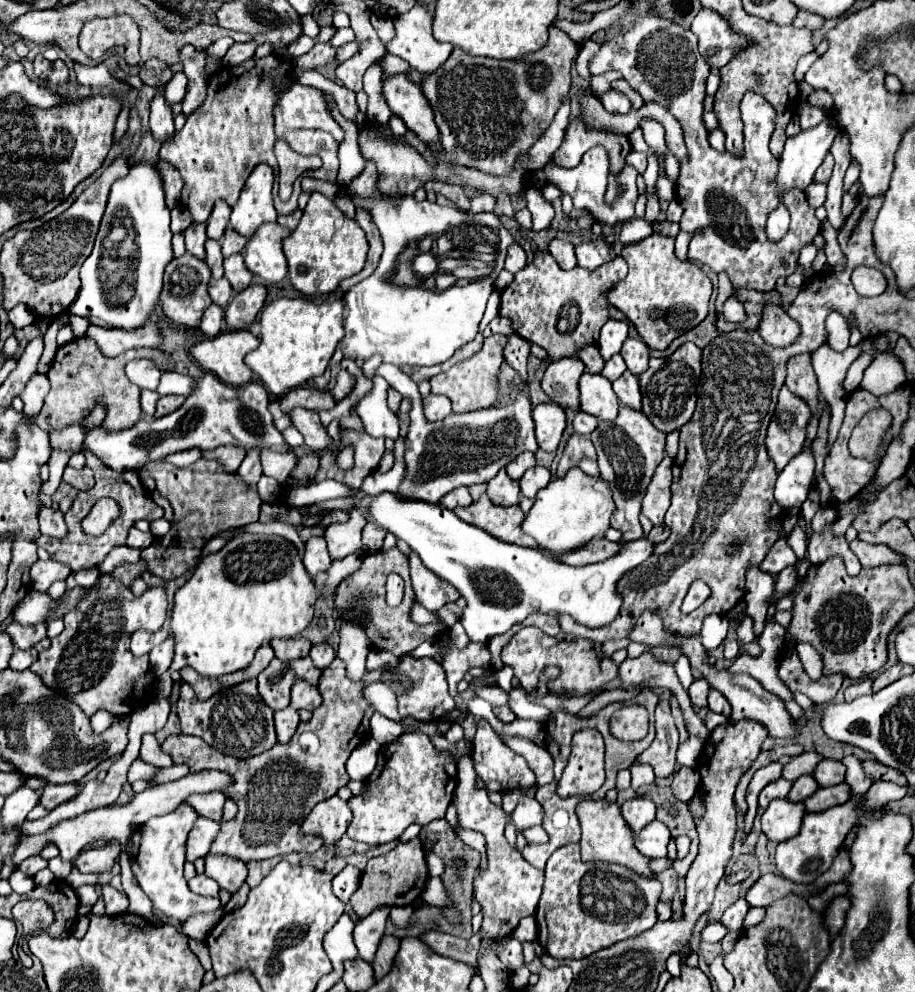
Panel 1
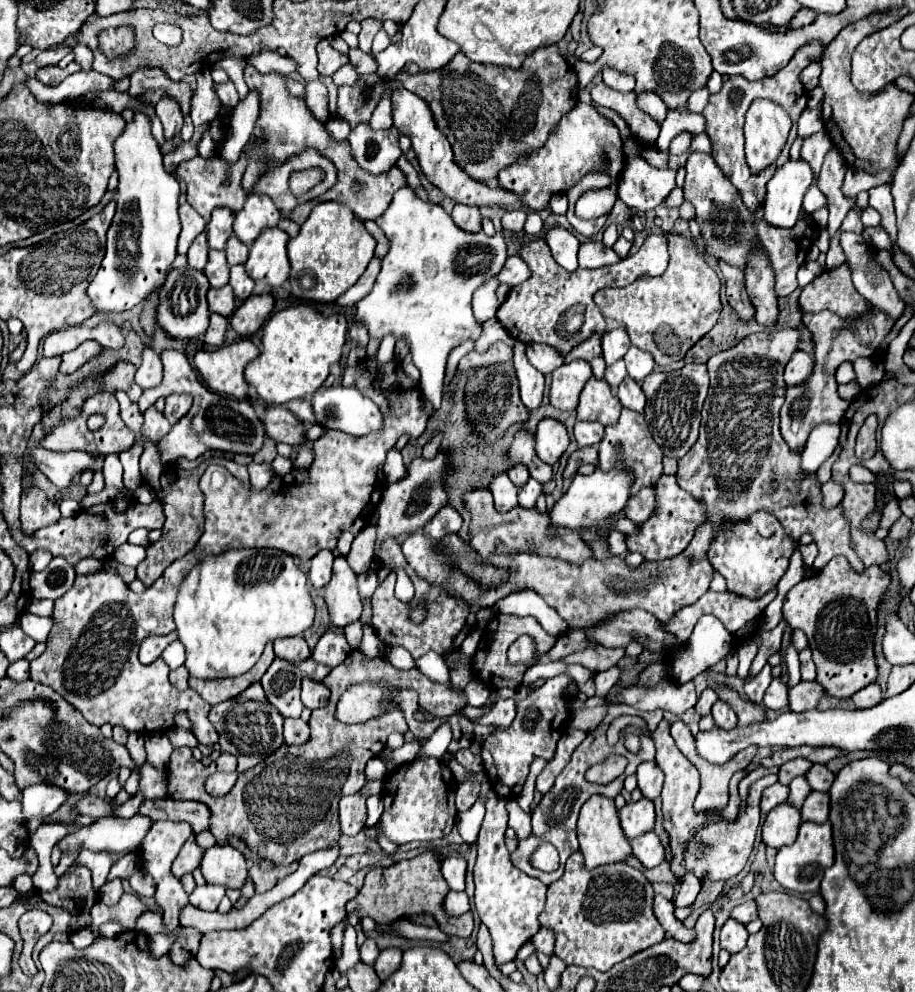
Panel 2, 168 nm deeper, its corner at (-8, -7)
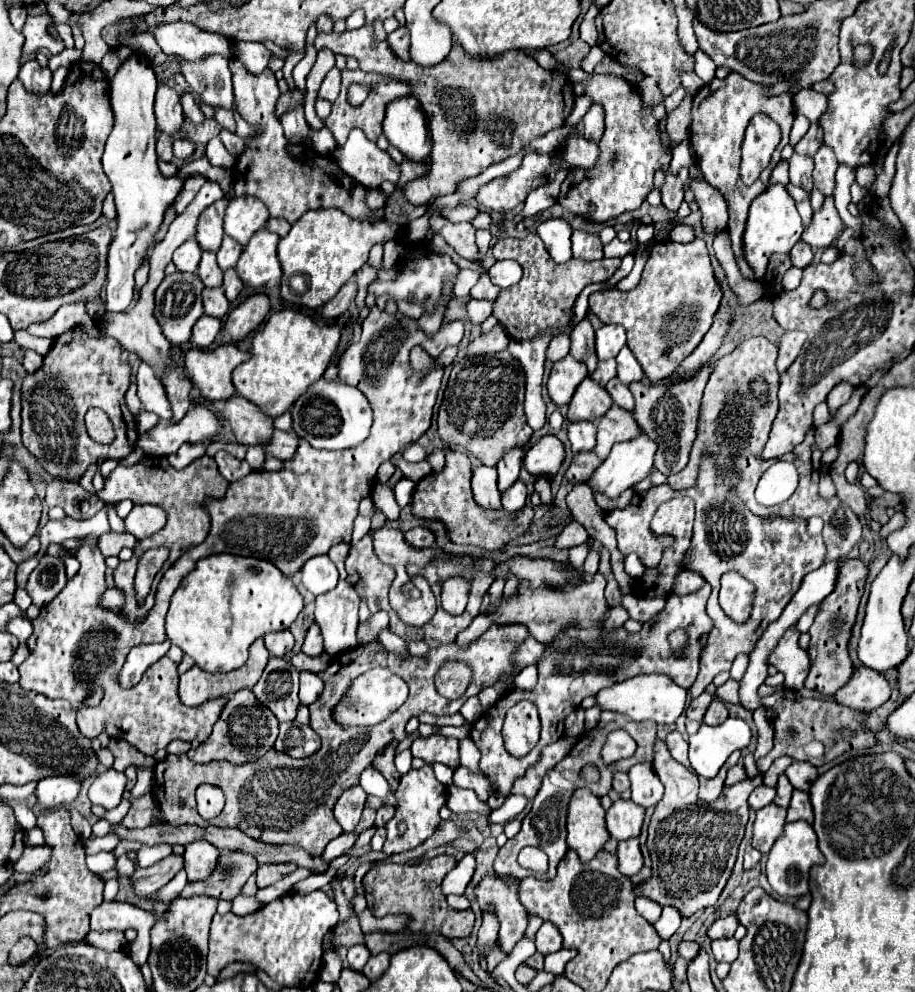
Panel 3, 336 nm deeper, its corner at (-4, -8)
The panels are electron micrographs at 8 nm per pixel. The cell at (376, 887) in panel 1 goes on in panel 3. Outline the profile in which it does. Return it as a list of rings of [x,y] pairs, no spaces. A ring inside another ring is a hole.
[[[451,854],[435,856],[423,860],[419,866],[407,866],[407,864],[381,864],[373,866],[365,878],[363,878],[363,888],[365,888],[365,898],[367,898],[367,908],[373,912],[373,916],[383,918],[387,914],[407,914],[407,930],[411,932],[423,932],[423,934],[441,934],[449,940],[453,938],[467,938],[473,930],[473,910],[447,910],[447,900],[441,890],[441,882],[455,868],[457,860]]]

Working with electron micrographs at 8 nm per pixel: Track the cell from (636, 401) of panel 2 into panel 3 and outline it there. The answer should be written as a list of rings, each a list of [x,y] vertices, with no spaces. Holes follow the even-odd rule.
[[[617,378],[615,380],[609,380],[605,388],[607,388],[607,392],[611,394],[611,398],[613,398],[613,402],[617,406],[621,406],[623,410],[633,410],[633,396],[631,396],[629,388],[623,386]]]

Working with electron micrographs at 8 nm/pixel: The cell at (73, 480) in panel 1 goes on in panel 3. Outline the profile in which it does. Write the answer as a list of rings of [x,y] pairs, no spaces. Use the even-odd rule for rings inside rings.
[[[147,456],[143,458],[141,462],[133,464],[133,466],[117,466],[115,472],[105,480],[105,488],[101,492],[97,492],[97,496],[103,500],[103,502],[111,502],[111,504],[117,504],[125,498],[131,498],[133,504],[153,504],[153,506],[159,506],[167,512],[167,524],[165,528],[161,528],[159,532],[139,540],[133,548],[133,558],[127,560],[127,562],[119,562],[119,566],[113,570],[113,578],[115,578],[115,586],[119,590],[123,590],[125,594],[125,602],[123,606],[119,608],[119,612],[131,622],[131,624],[139,624],[147,612],[153,608],[155,604],[155,592],[157,592],[157,584],[159,584],[159,576],[163,572],[167,572],[175,560],[191,546],[197,546],[201,544],[207,534],[209,534],[209,528],[211,528],[211,518],[205,510],[205,500],[209,498],[219,498],[223,496],[223,492],[227,490],[229,482],[219,474],[217,470],[217,464],[213,458],[209,456],[201,456],[197,460],[193,460],[187,468],[183,470],[175,470],[165,458],[153,458],[153,456]],[[157,546],[167,546],[171,550],[169,554],[169,560],[163,564],[161,568],[161,574],[155,576],[153,580],[153,588],[143,604],[137,606],[135,602],[135,594],[133,594],[133,576],[135,576],[135,570],[137,570],[137,562],[139,558],[143,556],[143,552],[147,552],[149,548],[157,548]]]

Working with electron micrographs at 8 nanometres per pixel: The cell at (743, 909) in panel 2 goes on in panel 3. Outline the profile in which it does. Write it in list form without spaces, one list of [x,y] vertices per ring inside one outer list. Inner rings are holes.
[[[727,916],[727,918],[719,918],[713,922],[713,926],[707,930],[709,940],[719,940],[719,938],[731,938],[735,934],[739,926],[737,916]]]

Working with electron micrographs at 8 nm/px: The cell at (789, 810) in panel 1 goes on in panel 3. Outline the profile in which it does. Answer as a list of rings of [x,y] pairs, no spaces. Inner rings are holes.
[[[769,804],[767,808],[757,810],[755,824],[753,824],[753,842],[751,846],[757,848],[761,854],[767,854],[773,846],[773,842],[781,836],[785,826],[785,810]]]

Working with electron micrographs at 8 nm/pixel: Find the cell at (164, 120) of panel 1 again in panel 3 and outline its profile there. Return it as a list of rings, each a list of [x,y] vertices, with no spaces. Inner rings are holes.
[[[169,86],[157,88],[155,98],[155,116],[157,116],[157,128],[165,134],[177,134],[183,124],[183,108],[179,94]]]

